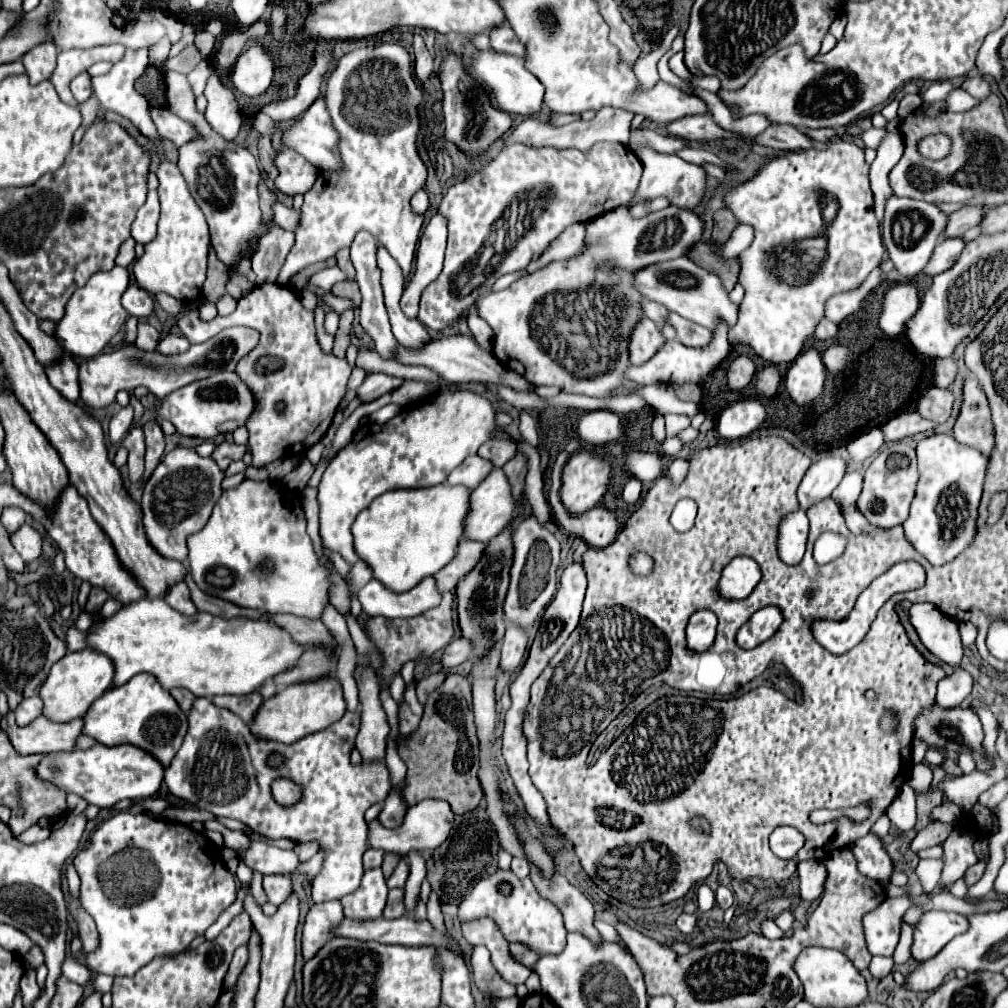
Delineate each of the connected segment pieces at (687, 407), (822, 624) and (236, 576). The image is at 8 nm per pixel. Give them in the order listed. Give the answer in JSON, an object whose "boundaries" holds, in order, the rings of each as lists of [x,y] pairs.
{"boundaries":[[[[665,384],[645,386],[639,392],[639,396],[643,396],[659,412],[679,412],[679,414],[687,414],[687,416],[695,416],[699,412],[699,404],[689,404],[689,402],[677,400],[677,396],[673,394],[673,386],[665,386]]],[[[899,562],[895,566],[891,566],[883,576],[875,578],[873,584],[867,586],[867,590],[861,592],[861,596],[857,598],[857,604],[855,608],[851,610],[851,614],[845,618],[845,620],[839,620],[839,622],[833,622],[833,620],[817,620],[813,622],[811,630],[813,630],[813,636],[815,640],[827,648],[831,654],[843,654],[843,652],[849,652],[851,648],[855,648],[863,638],[865,634],[869,632],[879,608],[897,592],[907,592],[907,590],[915,590],[919,586],[925,584],[925,570],[915,564],[915,562]]],[[[249,480],[223,490],[207,526],[187,538],[195,584],[243,608],[321,620],[329,602],[331,570],[313,550],[297,494],[273,480]]]]}

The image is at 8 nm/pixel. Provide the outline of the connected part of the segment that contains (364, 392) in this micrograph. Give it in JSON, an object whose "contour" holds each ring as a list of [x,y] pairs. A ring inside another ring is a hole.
{"contour":[[[377,372],[377,374],[371,374],[365,378],[365,382],[357,388],[357,396],[363,402],[369,402],[369,400],[375,400],[375,398],[399,388],[403,382],[405,382],[403,378],[395,378],[395,376]]]}

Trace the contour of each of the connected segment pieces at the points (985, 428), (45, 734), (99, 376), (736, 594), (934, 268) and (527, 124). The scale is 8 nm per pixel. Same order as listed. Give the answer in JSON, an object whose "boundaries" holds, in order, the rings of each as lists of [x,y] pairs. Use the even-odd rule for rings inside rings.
{"boundaries":[[[[965,378],[963,392],[965,398],[953,428],[953,436],[957,442],[973,446],[985,456],[991,456],[995,444],[995,430],[991,424],[989,400],[975,378]]],[[[9,710],[1,720],[1,728],[7,730],[11,744],[23,756],[45,752],[73,752],[77,746],[77,738],[83,732],[83,720],[77,718],[65,724],[57,724],[41,716],[31,724],[20,727],[15,724],[13,710]]],[[[233,326],[203,344],[191,346],[187,352],[179,356],[163,356],[159,352],[143,352],[137,346],[119,346],[109,354],[99,354],[93,360],[83,360],[79,364],[79,382],[81,382],[81,398],[89,408],[107,408],[115,402],[115,394],[119,390],[133,390],[137,386],[149,388],[149,392],[159,398],[171,394],[173,390],[183,388],[195,380],[213,376],[221,370],[235,370],[237,362],[247,356],[259,344],[259,332],[245,326]]],[[[741,556],[731,560],[727,568],[723,569],[717,590],[725,600],[743,600],[751,594],[759,580],[761,572],[757,562]]],[[[945,238],[943,244],[937,244],[929,264],[923,268],[923,272],[927,276],[937,276],[941,272],[947,272],[947,268],[951,268],[955,264],[955,260],[961,256],[963,248],[965,248],[965,240],[963,238]]],[[[605,106],[597,112],[597,116],[589,122],[579,120],[579,122],[571,122],[567,126],[551,126],[551,124],[543,124],[537,118],[525,118],[519,126],[515,126],[511,130],[509,142],[525,142],[529,146],[555,146],[555,148],[579,148],[579,150],[587,150],[591,148],[595,142],[619,142],[625,144],[629,142],[629,128],[631,128],[631,120],[633,120],[633,112],[623,112],[619,108],[611,108]]]]}

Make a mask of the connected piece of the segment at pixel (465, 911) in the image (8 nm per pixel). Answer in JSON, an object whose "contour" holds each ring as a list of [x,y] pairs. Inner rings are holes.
{"contour":[[[501,870],[483,880],[478,880],[472,887],[473,890],[469,890],[470,893],[465,894],[463,902],[459,904],[459,920],[475,920],[481,916],[489,916],[499,924],[501,932],[505,934],[505,938],[509,942],[529,944],[531,948],[539,950],[541,956],[555,954],[565,948],[567,930],[563,926],[561,912],[551,902],[547,902],[545,898],[541,898],[537,894],[537,890],[529,878],[519,880],[513,872]],[[503,882],[511,884],[511,894],[501,894],[499,886]]]}

